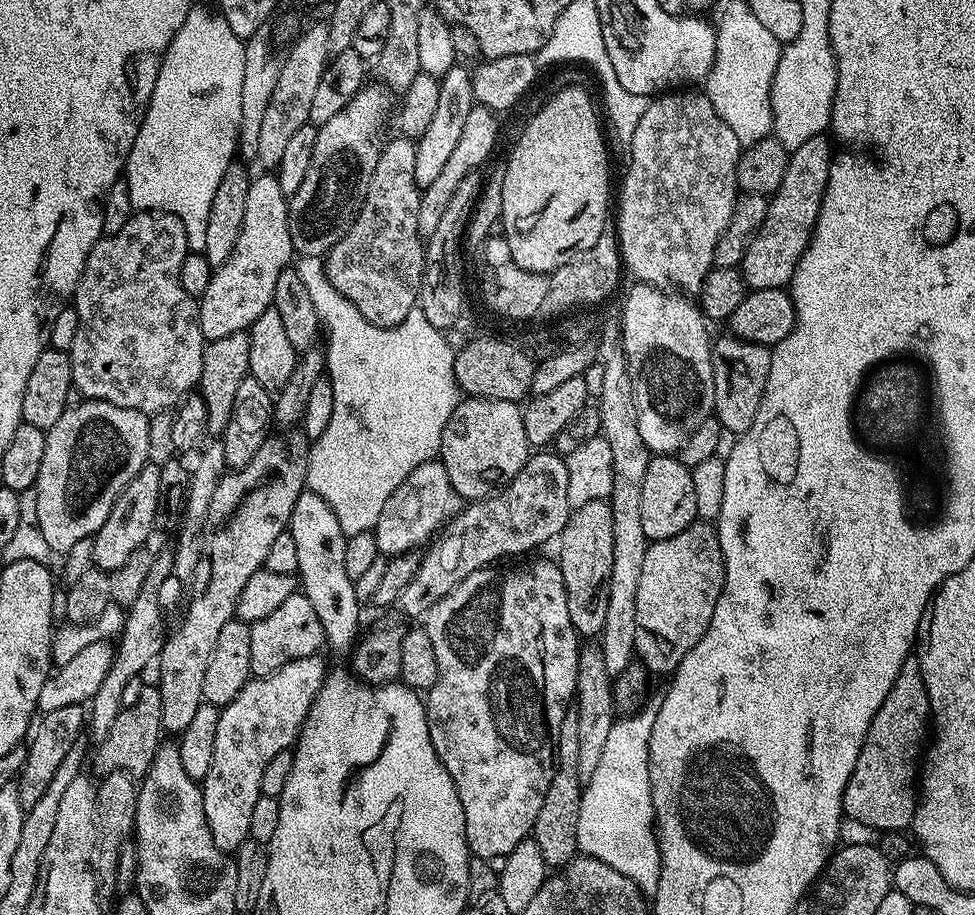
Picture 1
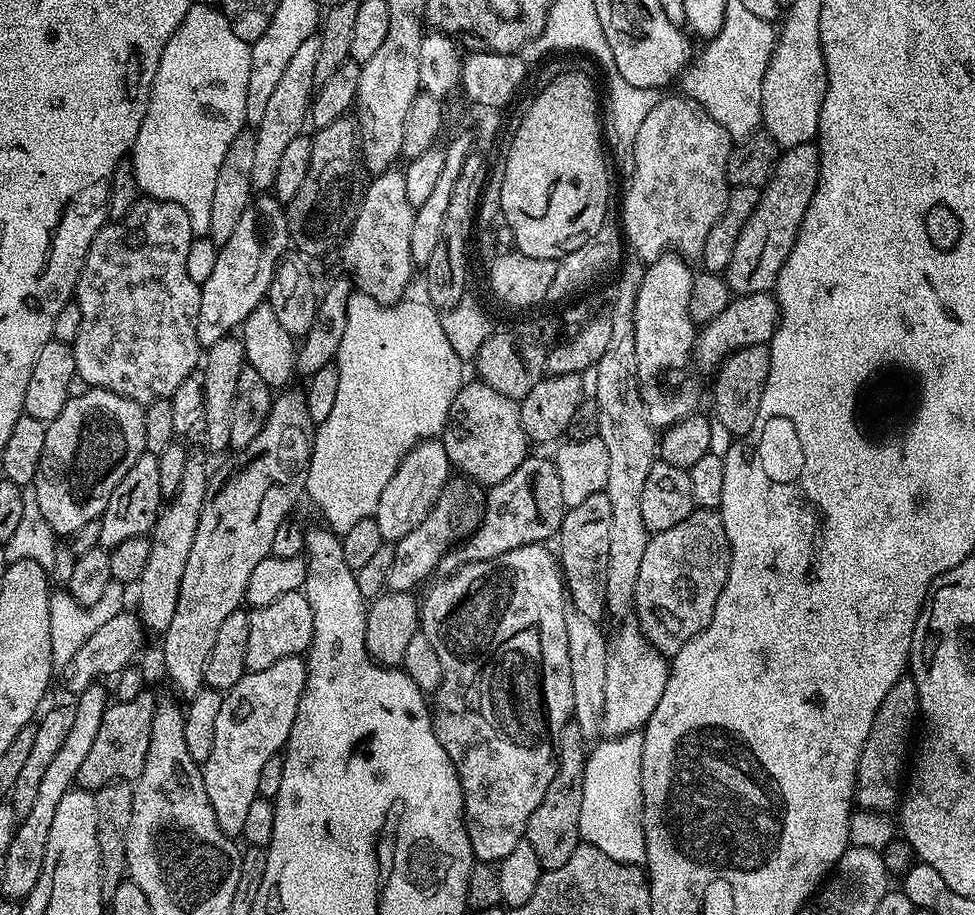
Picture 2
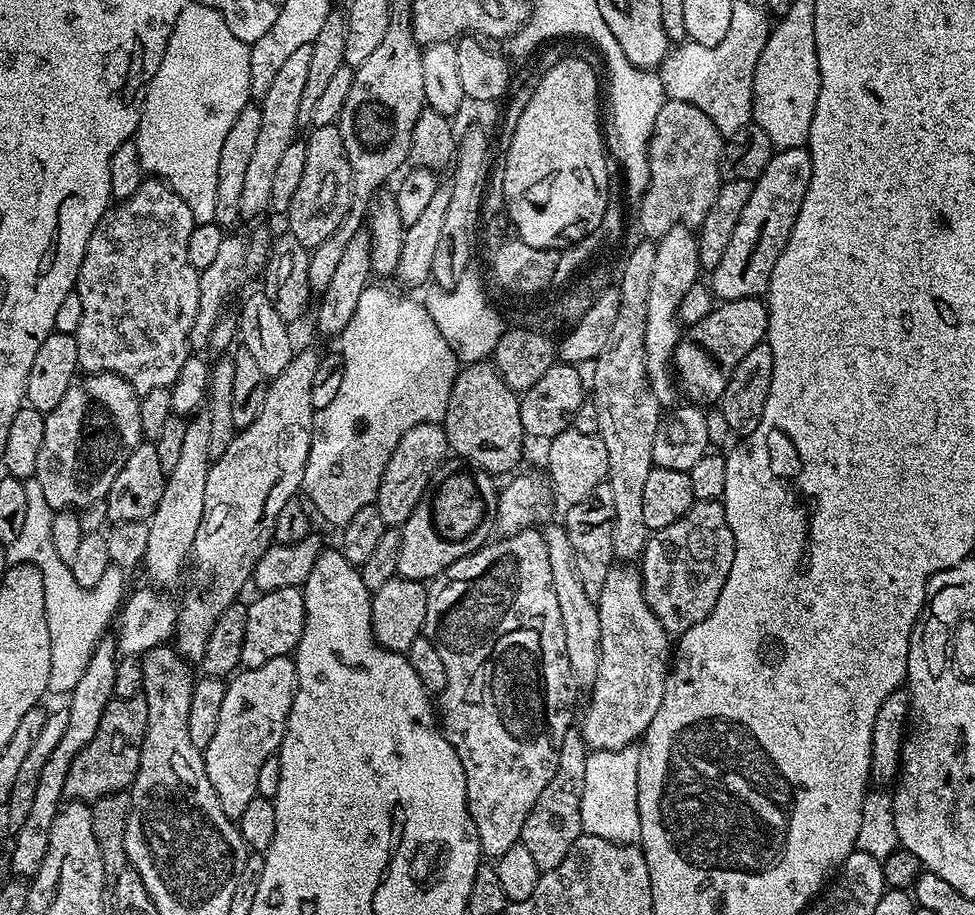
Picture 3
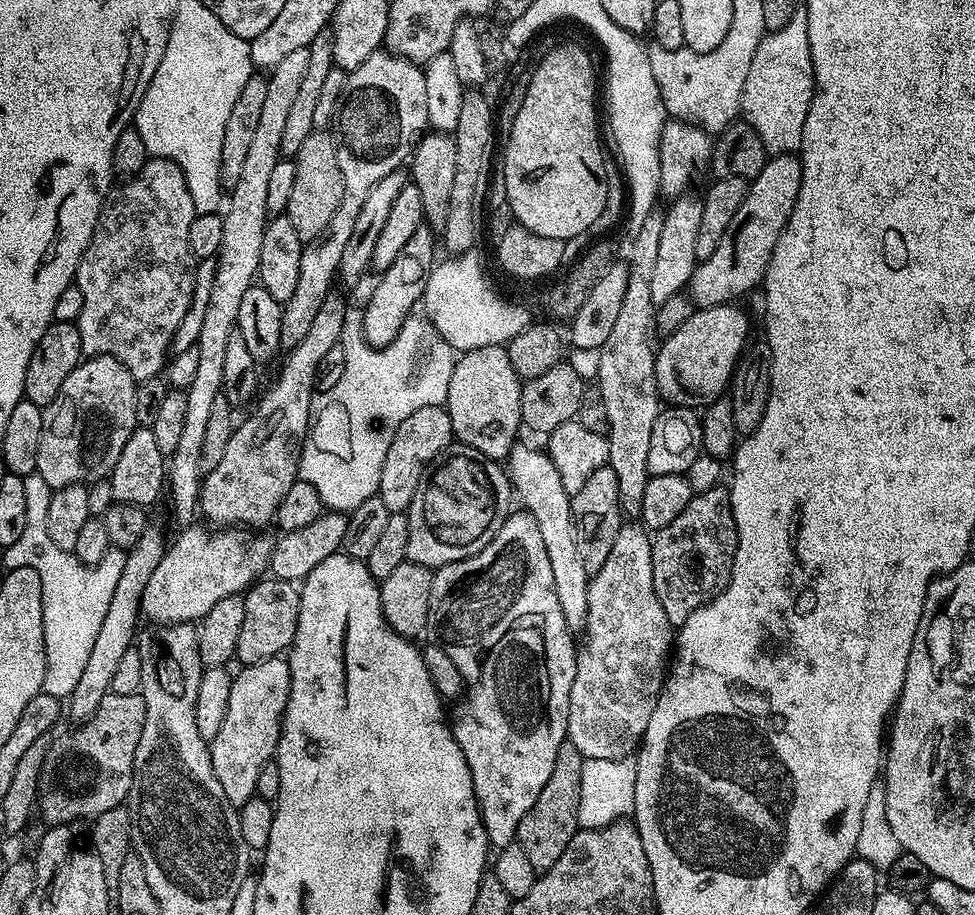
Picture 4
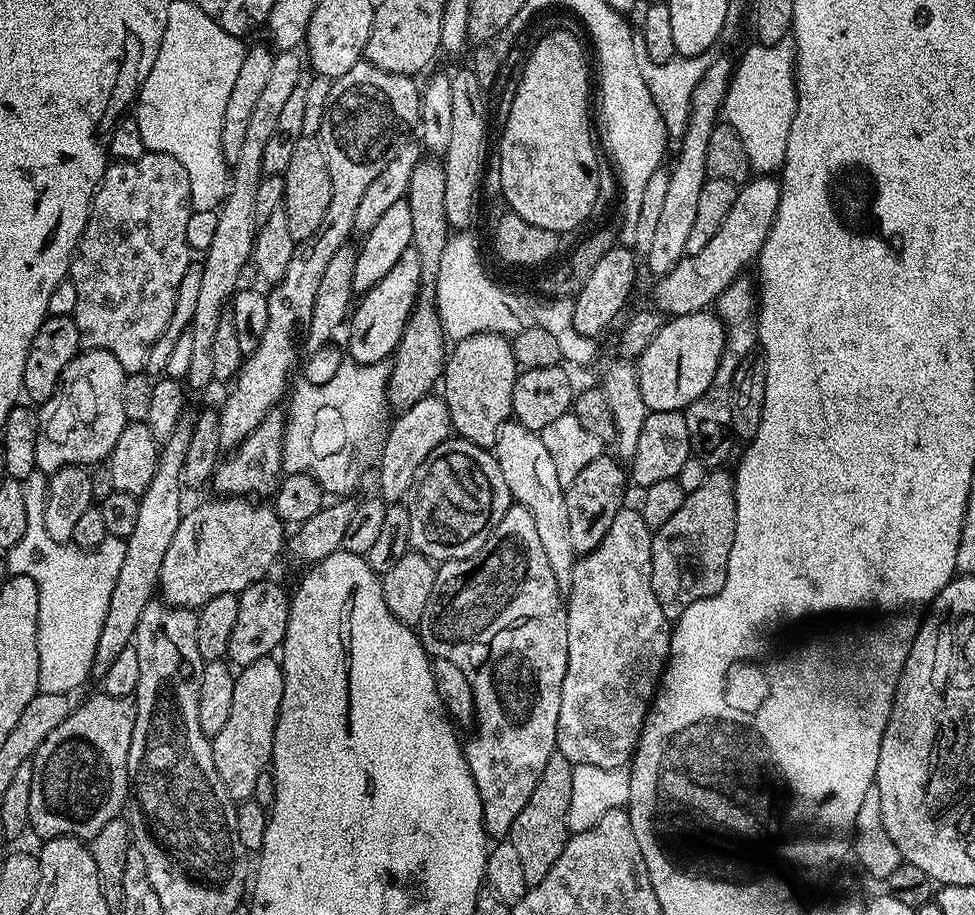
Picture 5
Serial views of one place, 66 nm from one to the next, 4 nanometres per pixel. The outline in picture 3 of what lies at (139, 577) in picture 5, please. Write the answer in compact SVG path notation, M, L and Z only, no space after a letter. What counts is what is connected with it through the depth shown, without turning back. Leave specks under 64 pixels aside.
M115 639L100 640L90 662L86 662L86 670L82 670L82 678L78 678L78 686L74 686L74 690L67 697L66 711L70 722L66 725L66 731L62 733L58 746L54 746L54 754L50 754L46 767L38 777L38 791L34 794L30 815L14 832L16 841L12 844L12 868L16 871L13 873L17 877L36 876L42 866L42 858L46 858L46 846L50 846L50 826L62 807L66 774L70 774L70 762L74 762L74 758L84 749L86 742L94 738L98 722L102 722L102 714L106 714L106 706L114 699L114 670L117 659Z

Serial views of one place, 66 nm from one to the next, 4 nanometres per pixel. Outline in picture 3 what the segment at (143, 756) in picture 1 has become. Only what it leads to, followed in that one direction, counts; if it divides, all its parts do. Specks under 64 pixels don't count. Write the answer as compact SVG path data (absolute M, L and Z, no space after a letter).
M143 695L121 700L114 698L108 703L94 738L90 738L74 762L70 762L70 774L66 774L64 786L64 795L69 801L95 802L103 796L131 789L142 758L147 713Z

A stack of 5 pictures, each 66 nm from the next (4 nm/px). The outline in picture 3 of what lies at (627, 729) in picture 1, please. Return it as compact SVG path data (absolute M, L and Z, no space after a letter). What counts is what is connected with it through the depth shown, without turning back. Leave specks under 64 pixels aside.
M639 747L622 750L589 751L586 758L586 786L582 786L582 826L589 836L606 838L616 844L635 845L640 838L638 814Z

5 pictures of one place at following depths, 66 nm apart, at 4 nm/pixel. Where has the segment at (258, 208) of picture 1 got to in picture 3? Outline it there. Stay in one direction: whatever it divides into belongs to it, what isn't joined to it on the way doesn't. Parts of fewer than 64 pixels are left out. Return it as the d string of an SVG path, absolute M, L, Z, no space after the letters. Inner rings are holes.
M256 232L253 236L225 235L215 255L214 262L200 272L200 293L198 294L198 314L194 314L194 326L190 326L188 347L192 350L208 348L208 339L214 330L217 318L225 311L224 303L243 286L247 280L252 280L261 275L264 264L268 260L270 247L269 237ZM202 348L202 349L198 349Z

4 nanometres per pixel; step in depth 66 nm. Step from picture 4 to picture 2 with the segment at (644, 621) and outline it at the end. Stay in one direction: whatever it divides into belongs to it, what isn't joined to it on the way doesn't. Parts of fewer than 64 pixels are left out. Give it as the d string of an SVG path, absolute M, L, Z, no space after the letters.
M631 623L622 625L620 633L610 640L606 662L606 710L602 714L602 732L608 738L640 732L662 699L662 690L666 690L669 661L644 637L639 623Z

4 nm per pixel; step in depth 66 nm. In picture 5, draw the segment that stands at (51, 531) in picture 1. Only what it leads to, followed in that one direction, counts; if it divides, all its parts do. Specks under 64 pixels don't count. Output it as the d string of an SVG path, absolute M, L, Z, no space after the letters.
M101 348L82 350L72 359L70 366L66 366L66 370L62 370L62 378L58 382L54 394L38 408L40 417L39 471L51 474L64 465L95 466L108 460L122 430L130 422L124 405L125 375L122 362L118 362L118 358L114 358L114 354L110 354L110 350Z

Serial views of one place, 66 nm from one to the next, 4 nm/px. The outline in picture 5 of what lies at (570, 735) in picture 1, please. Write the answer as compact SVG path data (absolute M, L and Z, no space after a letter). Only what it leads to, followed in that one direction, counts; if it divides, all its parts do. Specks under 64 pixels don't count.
M554 754L546 762L546 770L542 770L542 778L530 794L526 806L522 806L522 814L514 818L514 826L510 833L512 845L517 847L518 854L522 857L522 866L525 868L526 882L528 885L542 882L546 874L550 874L550 866L558 862L558 854L566 846L570 829L568 827L568 811L570 810L570 796L574 765L567 757Z

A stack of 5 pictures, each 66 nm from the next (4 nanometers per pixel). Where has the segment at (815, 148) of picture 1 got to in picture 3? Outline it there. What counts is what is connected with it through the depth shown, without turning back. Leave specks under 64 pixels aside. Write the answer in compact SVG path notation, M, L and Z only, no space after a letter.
M807 147L773 151L766 170L753 183L750 202L746 202L746 210L742 210L738 226L734 226L730 246L720 263L718 277L722 291L728 292L735 286L743 268L748 271L750 287L767 289L770 274L774 274L774 262L778 262L778 254L782 254L790 230L794 230L794 218L798 218L798 210L802 210L802 198L806 198L811 173Z

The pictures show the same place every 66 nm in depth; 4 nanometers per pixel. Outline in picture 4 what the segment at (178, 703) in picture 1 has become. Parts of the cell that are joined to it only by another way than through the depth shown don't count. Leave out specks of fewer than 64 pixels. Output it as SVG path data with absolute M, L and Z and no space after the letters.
M329 294L310 330L306 330L306 338L285 355L288 357L268 393L264 397L261 395L251 409L253 412L233 427L232 437L218 466L207 472L202 480L198 508L202 516L204 512L209 525L260 530L263 524L273 523L282 498L286 498L286 490L290 490L298 478L300 450L304 447L304 437L308 435L314 411L318 362L340 343L345 315L343 302L336 294Z

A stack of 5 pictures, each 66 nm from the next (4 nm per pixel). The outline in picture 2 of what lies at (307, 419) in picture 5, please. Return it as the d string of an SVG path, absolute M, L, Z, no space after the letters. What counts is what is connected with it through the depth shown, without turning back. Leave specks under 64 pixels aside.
M359 290L348 298L346 332L334 361L338 370L338 398L334 398L330 415L319 424L312 439L306 489L307 499L316 503L317 510L324 515L323 523L333 533L343 534L362 522L362 518L375 517L378 498L382 498L386 482L394 478L394 470L398 470L406 453L421 440L431 440L443 433L450 406L466 383L466 364L454 354L453 337L442 330L440 318L441 313L424 298L405 298L391 306L378 304Z

